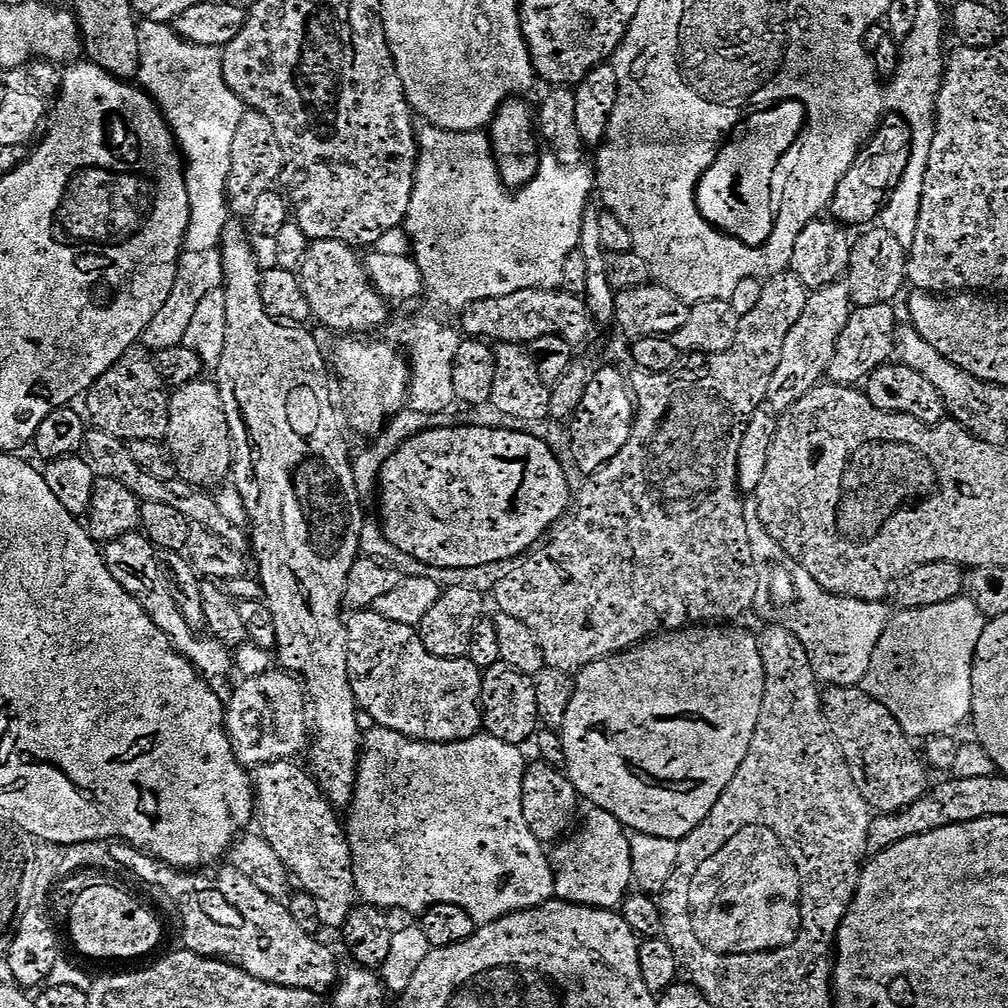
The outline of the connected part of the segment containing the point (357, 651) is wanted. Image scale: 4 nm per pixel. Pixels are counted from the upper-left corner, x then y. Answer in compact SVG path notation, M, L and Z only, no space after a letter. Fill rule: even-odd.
M378 611L356 612L352 617L347 617L346 627L350 686L359 711L365 717L368 715L373 725L389 728L409 740L422 740L425 744L453 744L455 740L468 740L481 731L484 722L484 711L480 705L482 675L473 676L472 692L463 692L456 681L452 660L430 654L413 625L390 622Z

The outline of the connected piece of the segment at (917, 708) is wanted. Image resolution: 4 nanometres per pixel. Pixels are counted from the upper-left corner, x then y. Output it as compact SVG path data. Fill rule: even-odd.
M970 598L946 600L940 604L926 605L924 608L905 608L897 611L897 613L897 616L895 613L895 615L889 619L886 630L874 650L874 658L870 662L870 670L866 674L862 687L864 691L872 695L878 703L886 706L886 710L890 710L890 714L894 714L898 726L902 726L902 730L909 738L917 738L916 736L929 738L955 733L955 728L958 727L963 720L965 723L972 714L972 658L976 654L978 638L982 638L982 630L986 623L986 617L984 613L978 610L978 606Z

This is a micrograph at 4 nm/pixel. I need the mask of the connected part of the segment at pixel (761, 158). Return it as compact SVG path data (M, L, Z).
M761 122L757 136L751 136L745 131L735 142L725 143L714 164L703 169L700 184L696 187L694 212L705 220L705 225L721 230L732 228L734 235L748 240L748 244L764 240L764 232L770 232L769 223L772 217L770 210L765 208L766 202L770 202L770 197L766 194L766 170L772 164L772 157L765 153L769 151L768 139L775 132L774 125Z

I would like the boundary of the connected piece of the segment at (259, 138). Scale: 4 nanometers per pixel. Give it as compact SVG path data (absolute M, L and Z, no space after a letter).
M245 111L242 122L238 122L238 131L234 134L234 147L230 153L230 178L228 179L228 206L233 217L251 217L254 205L264 192L273 191L272 184L281 179L284 175L284 151L282 146L278 146L278 134L274 134L274 126L270 123L270 118L261 112Z

